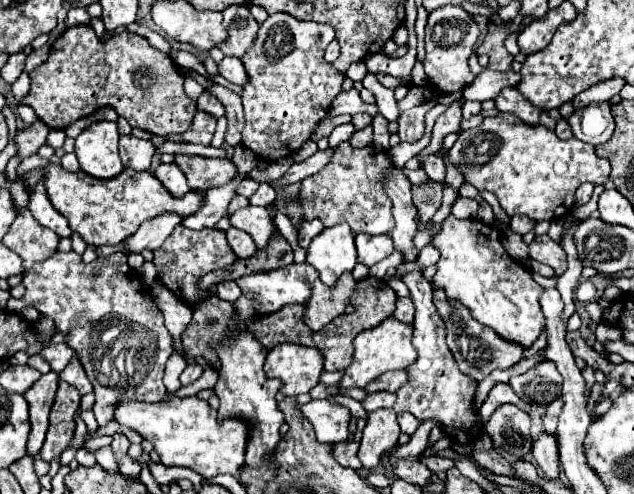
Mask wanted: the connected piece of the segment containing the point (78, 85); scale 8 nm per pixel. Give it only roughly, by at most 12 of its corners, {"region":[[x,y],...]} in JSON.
{"region":[[69,27],[29,77],[51,129],[111,107],[185,133],[197,111],[167,53]]}

